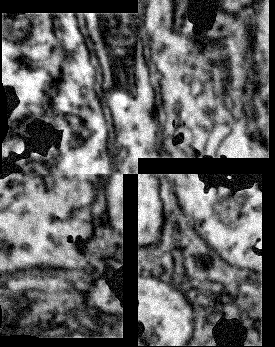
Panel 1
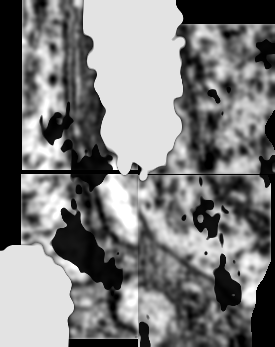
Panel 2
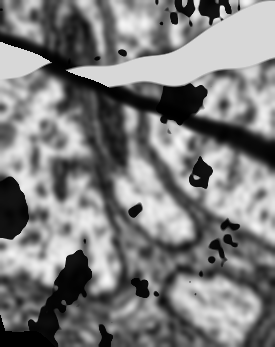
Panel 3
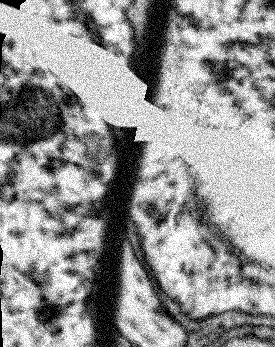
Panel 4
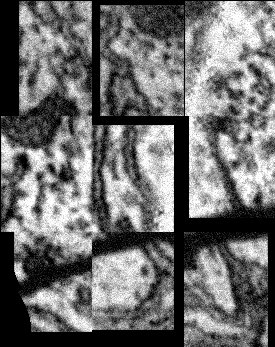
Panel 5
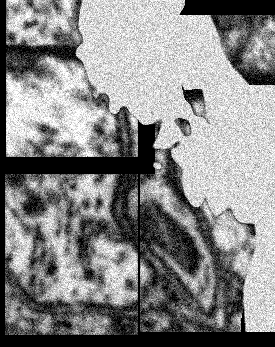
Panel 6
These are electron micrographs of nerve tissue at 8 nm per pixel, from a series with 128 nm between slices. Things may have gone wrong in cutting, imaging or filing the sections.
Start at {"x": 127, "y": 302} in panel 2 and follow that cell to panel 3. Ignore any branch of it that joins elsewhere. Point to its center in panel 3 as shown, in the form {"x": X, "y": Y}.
{"x": 221, "y": 312}

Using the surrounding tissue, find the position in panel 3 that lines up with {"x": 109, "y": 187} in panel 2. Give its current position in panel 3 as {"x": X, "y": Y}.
{"x": 117, "y": 166}

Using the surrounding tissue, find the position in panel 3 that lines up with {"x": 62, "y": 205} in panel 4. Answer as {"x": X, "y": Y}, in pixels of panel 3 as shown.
{"x": 46, "y": 107}

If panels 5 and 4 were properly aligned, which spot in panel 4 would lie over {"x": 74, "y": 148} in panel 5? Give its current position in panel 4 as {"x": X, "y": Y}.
{"x": 87, "y": 165}

